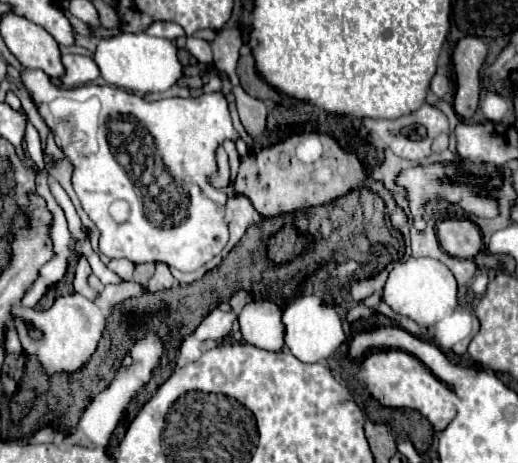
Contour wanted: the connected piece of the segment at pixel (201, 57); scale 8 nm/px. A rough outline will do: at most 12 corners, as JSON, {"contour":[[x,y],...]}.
{"contour":[[187,38],[187,50],[199,62],[211,62],[211,44]]}

